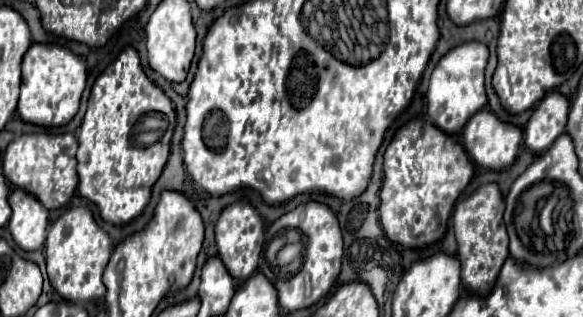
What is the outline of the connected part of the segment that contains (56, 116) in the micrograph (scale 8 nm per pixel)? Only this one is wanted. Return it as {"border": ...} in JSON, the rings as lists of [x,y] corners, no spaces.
{"border":[[[32,43],[22,59],[18,117],[22,121],[46,127],[66,125],[78,111],[84,87],[86,87],[86,65],[82,57],[72,53],[68,47],[56,43]]]}

